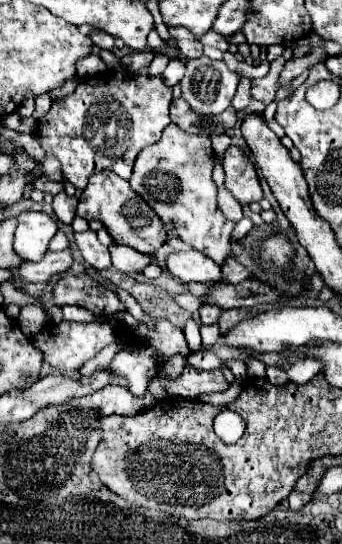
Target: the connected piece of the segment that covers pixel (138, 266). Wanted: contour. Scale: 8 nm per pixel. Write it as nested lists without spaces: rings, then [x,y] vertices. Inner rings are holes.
[[[112,243],[110,245],[110,255],[112,255],[112,265],[122,271],[122,273],[140,273],[146,265],[150,265],[154,261],[154,255],[142,255],[138,251],[132,251],[130,247],[122,247]]]

